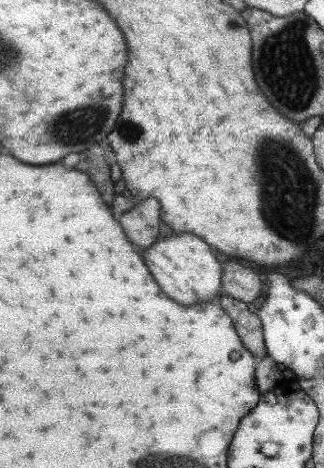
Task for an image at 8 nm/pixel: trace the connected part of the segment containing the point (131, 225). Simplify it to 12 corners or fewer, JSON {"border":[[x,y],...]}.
{"border":[[158,199],[137,202],[120,216],[130,241],[150,247],[160,239]]}

